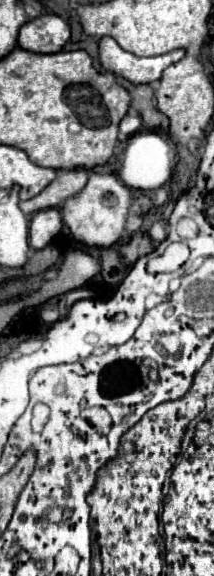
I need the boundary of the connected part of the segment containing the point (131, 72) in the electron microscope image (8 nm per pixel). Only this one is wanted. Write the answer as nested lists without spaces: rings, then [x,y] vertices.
[[[112,37],[100,39],[100,63],[106,71],[128,79],[130,83],[154,83],[162,77],[162,71],[172,63],[178,63],[186,55],[184,49],[176,49],[156,57],[136,57],[124,51]]]

